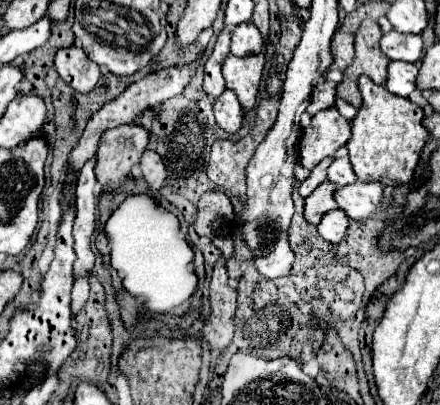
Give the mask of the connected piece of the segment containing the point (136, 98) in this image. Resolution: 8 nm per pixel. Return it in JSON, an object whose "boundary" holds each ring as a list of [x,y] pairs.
{"boundary":[[[192,62],[190,66],[182,66],[182,68],[164,68],[164,70],[158,70],[158,72],[152,72],[148,76],[144,76],[142,80],[138,82],[132,82],[116,100],[108,102],[106,106],[102,106],[88,122],[78,146],[70,152],[70,158],[74,158],[74,170],[80,170],[80,166],[90,160],[94,154],[96,154],[96,146],[100,142],[100,136],[102,132],[106,132],[108,128],[114,128],[118,124],[128,124],[128,122],[134,122],[144,110],[146,112],[152,112],[148,108],[156,108],[160,106],[162,102],[166,102],[168,98],[180,94],[184,88],[186,88],[186,82],[190,82],[190,74],[194,74],[194,66],[196,62]]]}

